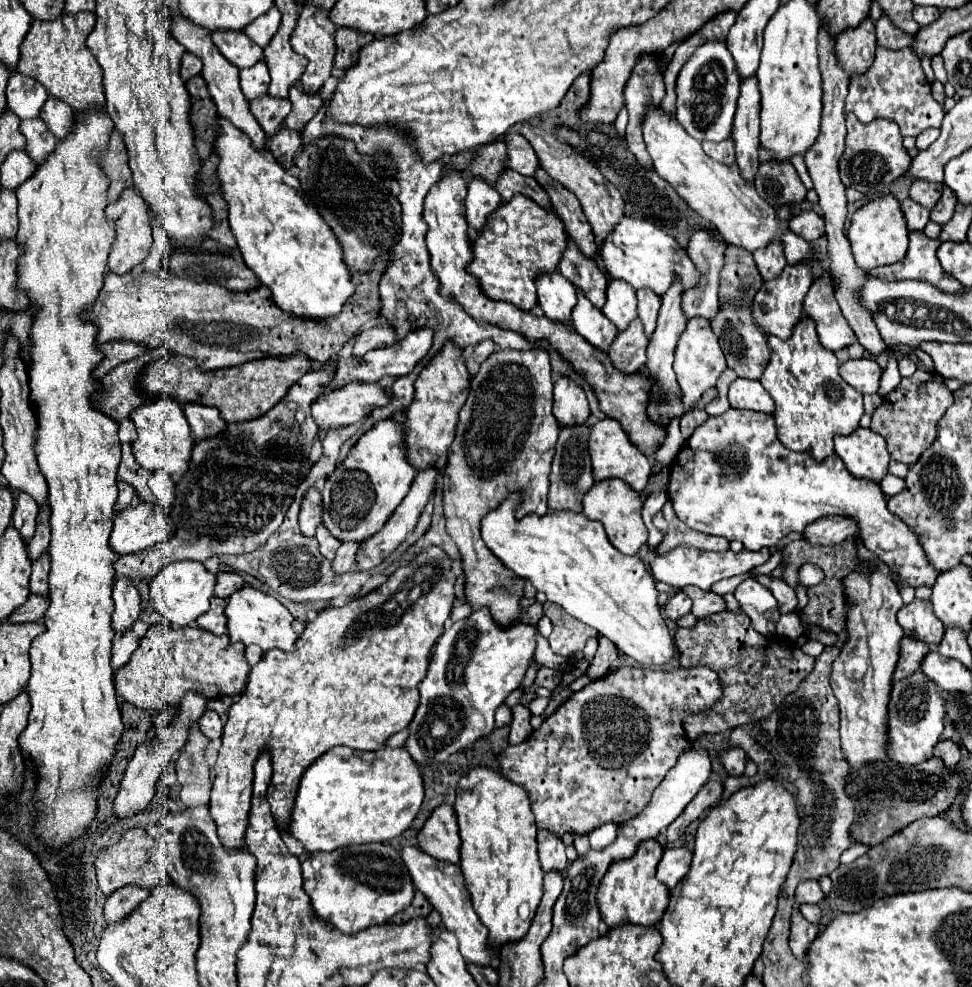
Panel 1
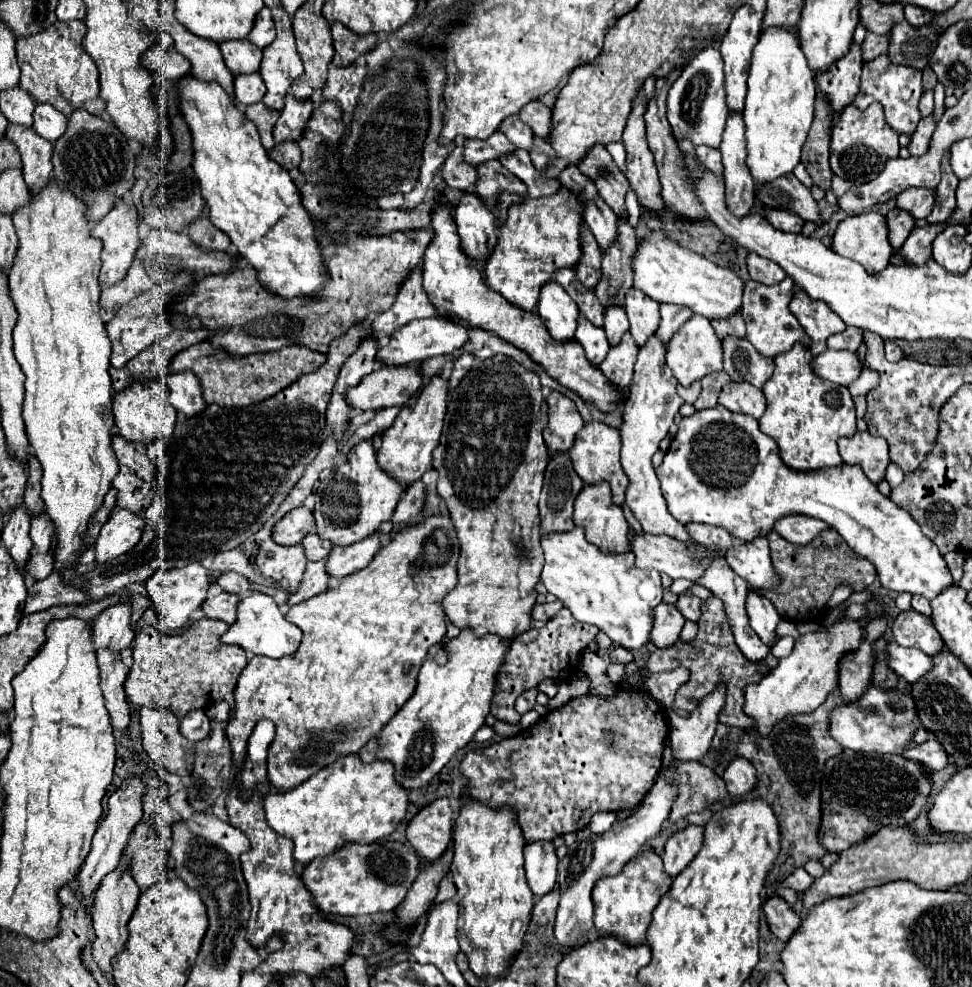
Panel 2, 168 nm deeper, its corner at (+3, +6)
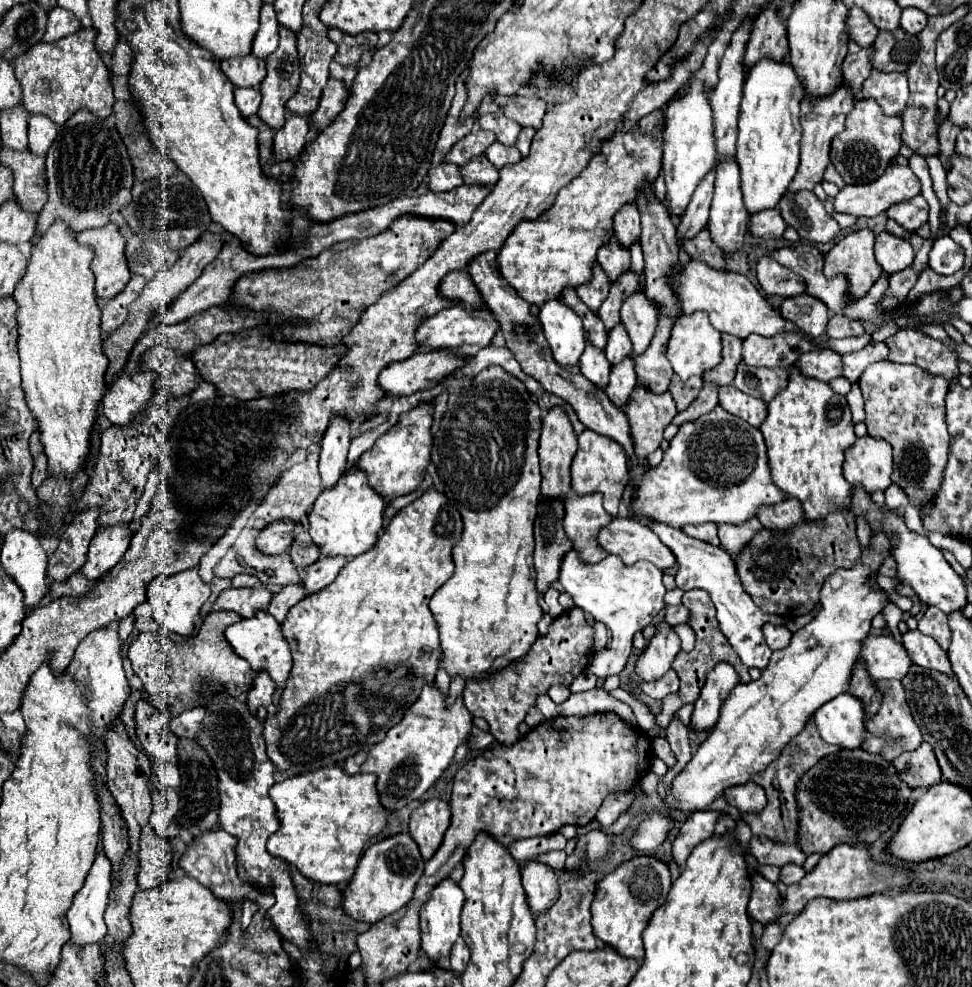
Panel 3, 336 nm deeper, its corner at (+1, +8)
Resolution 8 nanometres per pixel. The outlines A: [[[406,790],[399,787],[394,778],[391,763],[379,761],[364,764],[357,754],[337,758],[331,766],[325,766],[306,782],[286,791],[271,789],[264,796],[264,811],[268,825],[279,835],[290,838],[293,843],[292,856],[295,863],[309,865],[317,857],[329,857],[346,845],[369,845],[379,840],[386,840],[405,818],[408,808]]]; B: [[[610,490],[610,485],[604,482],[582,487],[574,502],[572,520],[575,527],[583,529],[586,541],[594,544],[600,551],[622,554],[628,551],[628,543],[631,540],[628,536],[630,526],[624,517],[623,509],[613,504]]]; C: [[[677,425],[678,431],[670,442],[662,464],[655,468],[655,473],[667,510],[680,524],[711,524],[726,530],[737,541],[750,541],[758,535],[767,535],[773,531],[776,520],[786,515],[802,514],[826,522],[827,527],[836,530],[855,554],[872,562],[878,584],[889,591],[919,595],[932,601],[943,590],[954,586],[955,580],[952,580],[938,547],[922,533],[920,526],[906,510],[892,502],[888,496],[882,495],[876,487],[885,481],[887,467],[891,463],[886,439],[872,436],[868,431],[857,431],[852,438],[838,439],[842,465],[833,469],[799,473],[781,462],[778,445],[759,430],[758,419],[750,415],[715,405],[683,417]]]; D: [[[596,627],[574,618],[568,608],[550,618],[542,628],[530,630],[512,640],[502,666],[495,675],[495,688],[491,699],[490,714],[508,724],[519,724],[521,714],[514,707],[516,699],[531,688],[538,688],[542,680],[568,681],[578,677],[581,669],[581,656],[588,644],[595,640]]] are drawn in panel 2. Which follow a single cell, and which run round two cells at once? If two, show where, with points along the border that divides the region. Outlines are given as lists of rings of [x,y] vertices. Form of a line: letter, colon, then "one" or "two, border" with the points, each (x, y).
A: one
B: one
C: two, border (843, 463), (856, 464), (875, 485)
D: one

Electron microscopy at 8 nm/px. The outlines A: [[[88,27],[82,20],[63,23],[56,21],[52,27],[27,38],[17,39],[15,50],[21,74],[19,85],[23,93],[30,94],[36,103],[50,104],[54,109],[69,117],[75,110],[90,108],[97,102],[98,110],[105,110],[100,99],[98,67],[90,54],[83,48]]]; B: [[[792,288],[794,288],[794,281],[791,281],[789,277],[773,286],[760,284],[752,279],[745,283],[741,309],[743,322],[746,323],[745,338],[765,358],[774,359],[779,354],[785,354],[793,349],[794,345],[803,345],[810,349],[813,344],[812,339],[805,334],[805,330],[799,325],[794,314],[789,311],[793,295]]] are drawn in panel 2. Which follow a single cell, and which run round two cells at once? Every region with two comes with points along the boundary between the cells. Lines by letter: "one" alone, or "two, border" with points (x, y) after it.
A: one
B: one

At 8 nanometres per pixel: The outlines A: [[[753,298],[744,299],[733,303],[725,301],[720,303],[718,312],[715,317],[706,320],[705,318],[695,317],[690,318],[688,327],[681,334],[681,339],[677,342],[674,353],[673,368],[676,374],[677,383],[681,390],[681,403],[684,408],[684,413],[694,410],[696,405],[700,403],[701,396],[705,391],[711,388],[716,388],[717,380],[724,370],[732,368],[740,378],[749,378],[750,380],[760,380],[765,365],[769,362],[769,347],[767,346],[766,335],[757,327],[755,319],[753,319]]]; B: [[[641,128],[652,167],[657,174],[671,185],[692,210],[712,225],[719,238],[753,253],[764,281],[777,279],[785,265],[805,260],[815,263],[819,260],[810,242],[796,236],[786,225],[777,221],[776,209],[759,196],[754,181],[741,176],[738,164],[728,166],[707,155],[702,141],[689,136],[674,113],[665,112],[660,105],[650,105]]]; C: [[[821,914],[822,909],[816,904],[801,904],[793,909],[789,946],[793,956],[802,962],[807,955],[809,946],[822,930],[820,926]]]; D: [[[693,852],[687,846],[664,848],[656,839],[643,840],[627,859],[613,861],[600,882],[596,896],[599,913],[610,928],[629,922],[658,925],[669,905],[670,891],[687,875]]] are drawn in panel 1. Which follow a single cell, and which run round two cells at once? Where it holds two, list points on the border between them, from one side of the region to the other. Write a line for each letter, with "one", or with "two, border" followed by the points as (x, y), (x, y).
A: two, border (710, 320), (710, 327), (718, 337), (727, 366)
B: two, border (752, 252), (777, 237), (782, 243), (784, 255), (788, 263)
C: two, border (798, 906), (798, 911), (807, 920), (815, 922), (819, 926)
D: two, border (665, 848), (656, 865), (655, 875), (669, 891)

